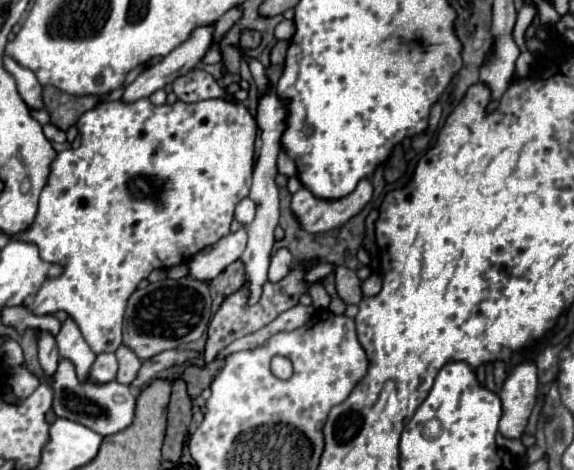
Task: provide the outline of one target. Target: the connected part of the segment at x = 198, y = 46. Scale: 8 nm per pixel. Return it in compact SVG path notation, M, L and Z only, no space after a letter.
M206 24L194 28L190 38L182 42L178 48L174 48L166 58L162 58L158 64L152 64L146 68L126 90L122 100L124 102L134 102L138 98L146 98L154 94L160 88L166 88L172 84L176 78L188 74L190 70L196 68L196 64L204 58L212 44L216 24Z

